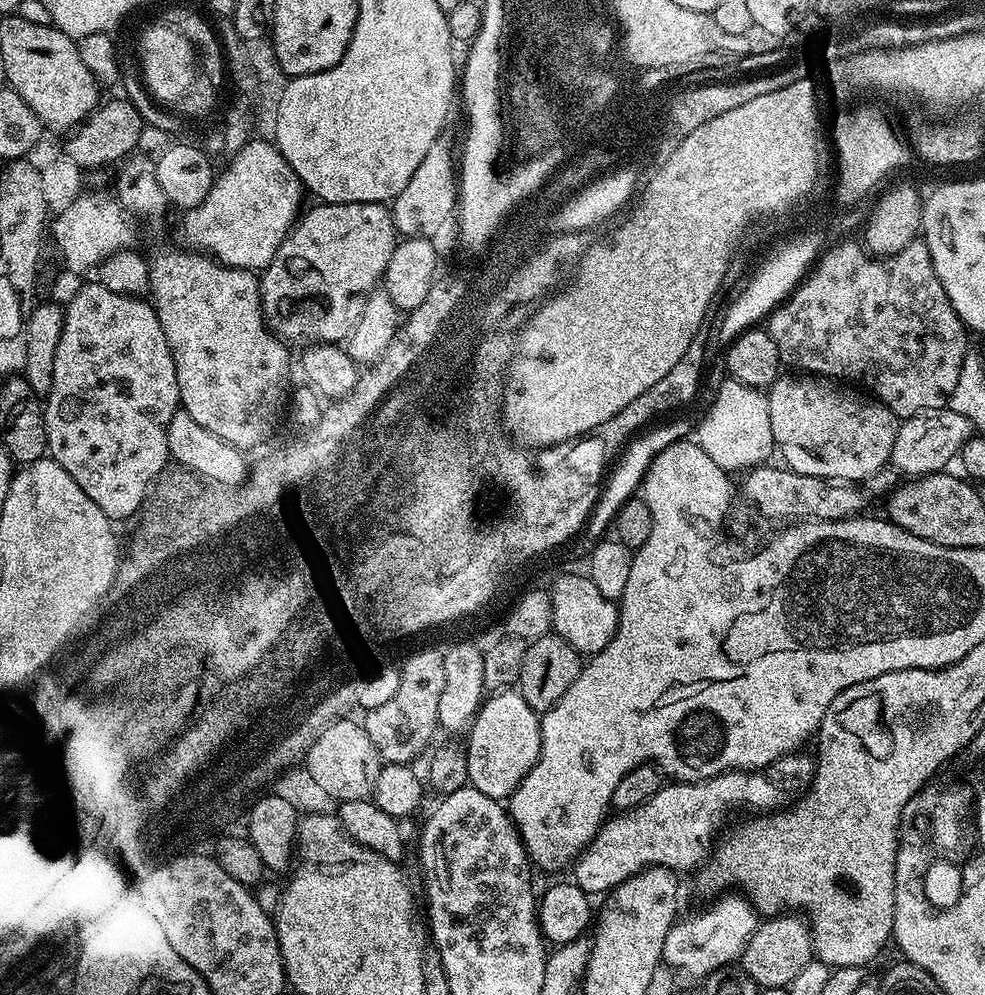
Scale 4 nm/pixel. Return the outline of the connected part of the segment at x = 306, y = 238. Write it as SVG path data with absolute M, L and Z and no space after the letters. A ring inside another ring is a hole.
M323 202L315 205L303 213L292 226L287 238L278 246L278 250L274 254L274 258L270 258L270 262L259 277L260 282L260 301L264 307L264 319L269 328L285 342L293 342L292 340L304 340L303 342L315 342L318 344L335 344L337 342L347 341L348 336L355 328L355 324L362 318L363 311L367 304L370 294L378 288L383 281L384 271L390 262L390 254L394 254L398 243L398 233L395 226L395 220L392 217L389 205L387 203L375 204L374 202L346 202L345 204L326 204Z

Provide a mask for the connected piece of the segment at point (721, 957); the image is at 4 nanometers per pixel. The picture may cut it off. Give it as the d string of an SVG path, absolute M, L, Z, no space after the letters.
M736 894L721 895L708 902L701 912L696 912L685 920L684 917L677 919L666 934L666 942L662 946L665 965L673 970L685 968L692 976L706 978L714 969L726 968L739 961L746 942L750 942L756 929L758 913L743 895L732 895Z

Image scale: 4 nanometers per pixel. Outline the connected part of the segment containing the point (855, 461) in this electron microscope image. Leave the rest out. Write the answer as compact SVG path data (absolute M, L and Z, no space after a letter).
M788 375L777 376L766 392L775 451L787 467L825 482L866 482L891 461L900 424L887 406L832 378Z

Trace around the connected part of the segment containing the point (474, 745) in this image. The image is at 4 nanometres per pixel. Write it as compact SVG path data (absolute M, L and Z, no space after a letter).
M501 690L493 692L480 705L471 728L466 733L466 751L468 754L468 782L471 787L482 790L492 800L501 802L511 797L512 791L520 785L540 756L540 721L541 717L520 696L516 690Z

